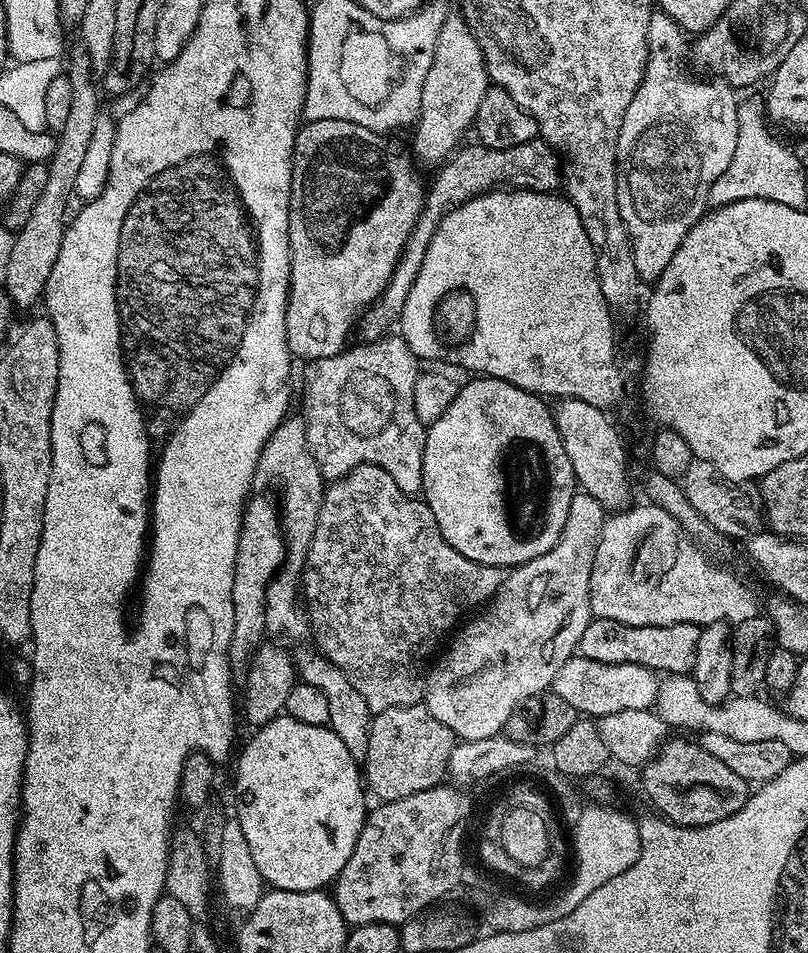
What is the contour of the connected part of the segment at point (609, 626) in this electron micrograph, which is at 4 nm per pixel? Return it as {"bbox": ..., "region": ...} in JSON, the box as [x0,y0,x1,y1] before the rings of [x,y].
{"bbox":[579,618,701,676],"region":[[[594,618],[580,639],[579,655],[607,664],[641,664],[657,674],[683,676],[691,673],[698,654],[701,625],[678,622],[674,626],[626,626],[610,618]]]}

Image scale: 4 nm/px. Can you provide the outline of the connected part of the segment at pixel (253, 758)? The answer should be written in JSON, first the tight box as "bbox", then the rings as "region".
{"bbox":[235,715,366,892],"region":[[[279,715],[251,733],[248,745],[235,757],[235,820],[246,834],[250,854],[258,865],[265,885],[282,892],[318,892],[327,889],[340,875],[342,866],[354,854],[354,842],[362,834],[366,788],[357,757],[346,750],[342,738],[327,726],[309,726],[286,715]]]}

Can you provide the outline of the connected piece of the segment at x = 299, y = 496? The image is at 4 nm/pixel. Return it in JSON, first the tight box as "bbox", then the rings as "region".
{"bbox":[256,419,326,640],"region":[[[285,419],[274,430],[272,437],[260,452],[256,467],[256,480],[268,484],[277,480],[284,489],[280,492],[278,508],[282,513],[282,531],[286,541],[284,566],[276,577],[268,583],[266,602],[264,603],[264,627],[273,637],[289,636],[292,640],[308,640],[310,625],[305,605],[302,603],[302,573],[304,559],[308,557],[308,547],[314,538],[318,514],[322,506],[326,481],[318,470],[318,462],[308,449],[303,419]]]}

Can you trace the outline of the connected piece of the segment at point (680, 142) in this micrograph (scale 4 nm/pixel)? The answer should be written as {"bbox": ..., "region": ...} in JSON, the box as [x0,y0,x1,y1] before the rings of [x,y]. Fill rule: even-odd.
{"bbox":[616,10,738,282],"region":[[[654,10],[650,14],[650,26],[648,27],[648,61],[644,66],[644,77],[638,86],[638,90],[634,94],[634,98],[630,102],[630,106],[626,106],[626,114],[622,118],[622,126],[618,134],[618,142],[616,143],[616,185],[618,186],[618,210],[622,222],[626,222],[626,230],[628,237],[632,243],[634,250],[634,266],[638,266],[638,274],[641,281],[654,282],[662,274],[662,270],[666,270],[666,266],[670,266],[670,258],[674,258],[674,250],[678,250],[678,246],[682,246],[682,238],[686,238],[686,234],[693,226],[701,220],[704,213],[709,211],[711,187],[718,180],[726,168],[730,165],[730,158],[733,157],[734,146],[737,145],[738,139],[738,103],[737,89],[732,85],[719,78],[701,78],[699,75],[691,76],[684,69],[684,60],[686,64],[686,33],[679,24],[674,22],[674,18],[670,18],[662,11]]]}

